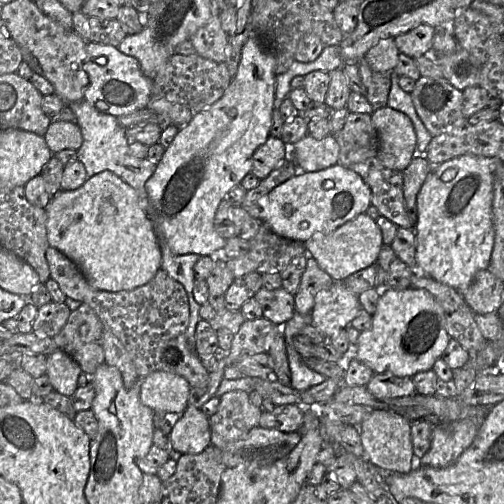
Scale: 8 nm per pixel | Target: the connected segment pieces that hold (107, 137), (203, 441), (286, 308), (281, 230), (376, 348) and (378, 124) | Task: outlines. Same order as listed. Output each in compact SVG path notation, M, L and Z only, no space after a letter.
M85 100L66 105L74 112L82 133L83 142L77 150L77 160L84 164L88 178L105 170L115 173L136 190L144 211L154 223L145 183L155 172L156 164L147 158L138 159L129 154L130 140L127 138L126 128L120 125L117 117L97 110Z
M188 406L169 435L172 448L182 454L199 454L211 445L209 417Z
M283 287L274 290L261 288L254 297L262 307L263 317L275 325L283 325L296 313L294 295Z
M337 163L316 172L297 174L272 189L266 199L264 219L276 234L305 243L316 235L333 232L371 205L371 190L359 174Z
M414 287L384 288L372 314L371 327L360 332L355 346L350 344L344 360L355 358L371 368L374 374L412 378L418 372L432 370L450 339L444 326L442 307L429 292Z
M385 106L371 114L378 136L376 158L392 170L403 171L418 153L416 132L411 119L404 113Z

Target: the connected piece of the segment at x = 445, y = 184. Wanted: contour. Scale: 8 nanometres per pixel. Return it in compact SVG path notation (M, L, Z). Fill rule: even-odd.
M462 155L432 165L416 198L416 263L428 277L456 290L464 290L478 271L488 269L494 244L493 182L499 163L503 162L495 157Z

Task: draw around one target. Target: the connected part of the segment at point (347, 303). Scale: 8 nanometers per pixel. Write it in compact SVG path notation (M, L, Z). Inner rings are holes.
M335 281L315 296L314 306L310 311L312 324L328 339L348 328L360 308L357 295L343 281Z

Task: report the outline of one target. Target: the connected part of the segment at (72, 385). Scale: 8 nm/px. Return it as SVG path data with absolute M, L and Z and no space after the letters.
M61 349L47 356L46 374L56 392L71 397L79 387L78 377L82 372L80 365Z

